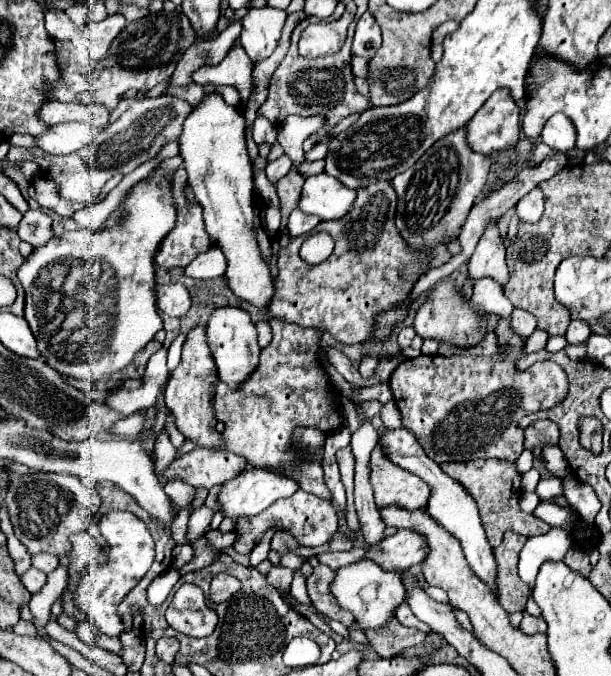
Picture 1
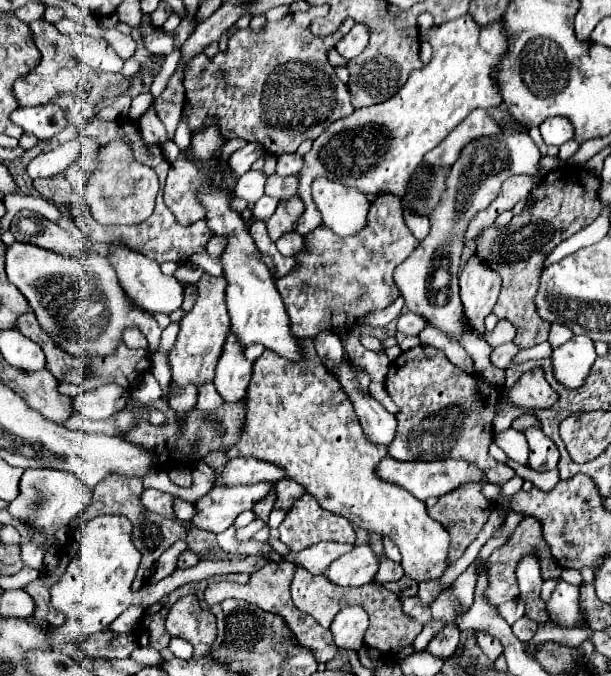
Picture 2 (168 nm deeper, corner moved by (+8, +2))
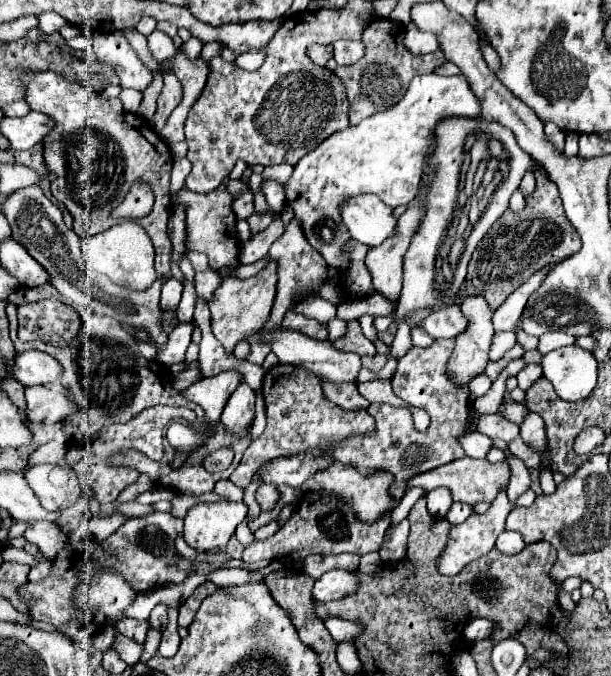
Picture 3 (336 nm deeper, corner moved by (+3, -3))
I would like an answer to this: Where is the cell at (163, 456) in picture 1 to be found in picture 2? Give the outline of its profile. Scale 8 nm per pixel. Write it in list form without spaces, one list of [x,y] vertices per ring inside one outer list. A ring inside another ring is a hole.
[[[148,489],[144,491],[142,495],[142,503],[146,509],[154,511],[154,513],[160,513],[160,515],[170,515],[174,517],[174,511],[172,511],[172,495],[168,493],[162,493],[162,491],[156,491],[156,489]]]

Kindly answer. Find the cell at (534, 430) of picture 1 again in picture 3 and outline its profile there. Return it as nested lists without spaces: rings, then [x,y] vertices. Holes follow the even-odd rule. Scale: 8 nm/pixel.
[[[505,394],[505,404],[507,404],[507,408],[505,408],[505,418],[509,420],[509,422],[513,422],[513,424],[517,424],[517,426],[521,426],[523,424],[523,420],[527,418],[527,414],[529,414],[529,410],[523,406],[523,404],[517,404],[517,402],[513,402],[511,398],[509,398],[509,394]]]

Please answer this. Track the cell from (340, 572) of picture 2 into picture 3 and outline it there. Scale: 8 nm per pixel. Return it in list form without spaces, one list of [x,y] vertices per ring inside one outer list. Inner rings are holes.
[[[329,570],[313,586],[315,600],[337,600],[359,590],[359,578],[349,570]]]

